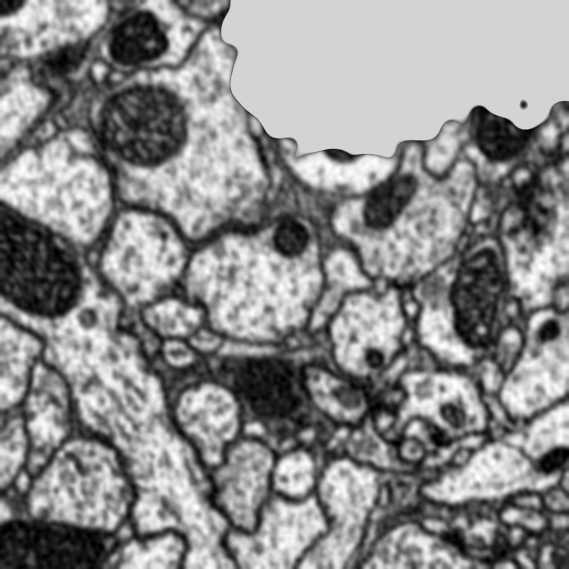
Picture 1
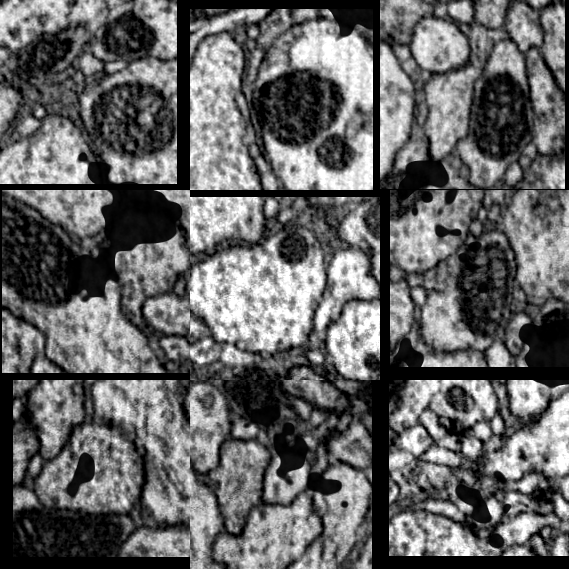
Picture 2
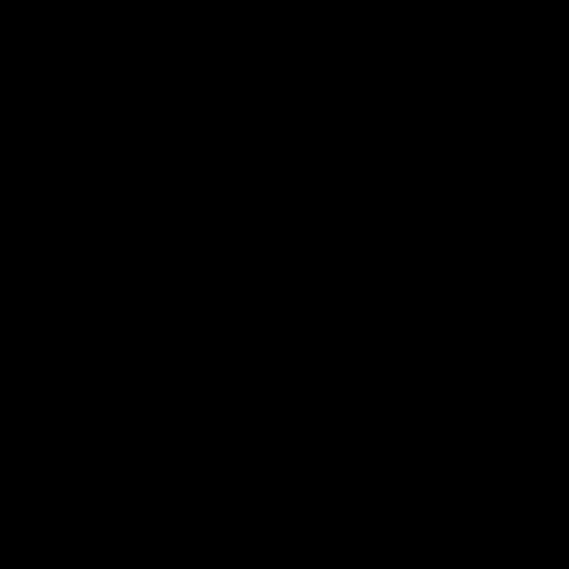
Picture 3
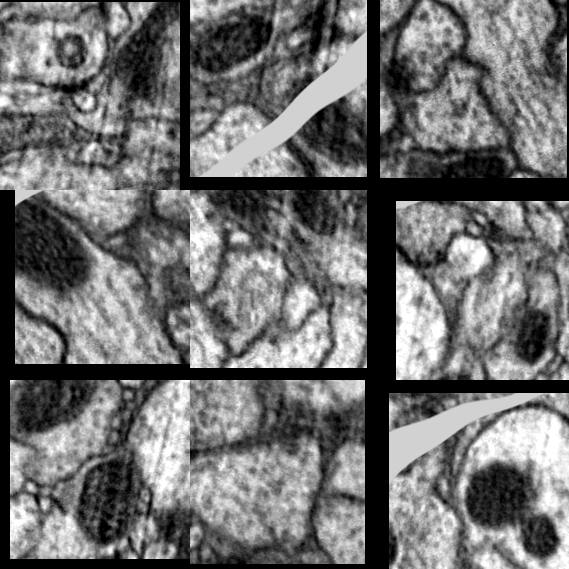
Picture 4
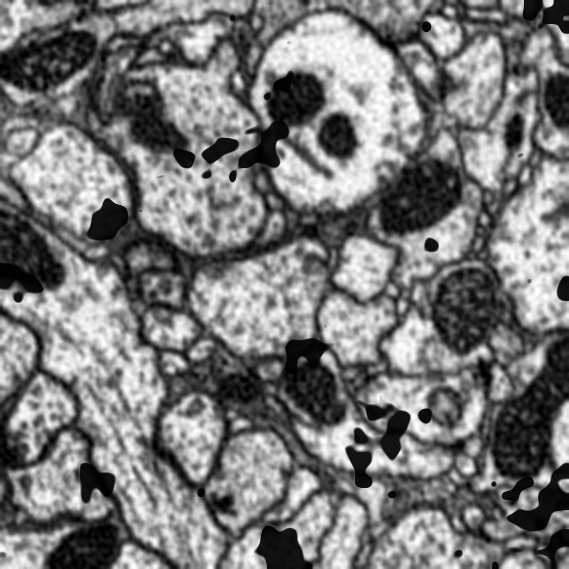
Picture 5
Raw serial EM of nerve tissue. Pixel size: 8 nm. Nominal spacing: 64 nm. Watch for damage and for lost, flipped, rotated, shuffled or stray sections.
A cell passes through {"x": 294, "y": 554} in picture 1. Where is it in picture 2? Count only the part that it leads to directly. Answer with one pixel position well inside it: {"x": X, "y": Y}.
{"x": 276, "y": 536}

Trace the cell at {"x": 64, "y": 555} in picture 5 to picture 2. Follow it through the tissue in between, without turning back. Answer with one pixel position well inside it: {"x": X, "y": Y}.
{"x": 79, "y": 549}

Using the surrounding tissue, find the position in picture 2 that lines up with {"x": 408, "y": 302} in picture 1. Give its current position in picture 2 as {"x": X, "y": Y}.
{"x": 418, "y": 289}

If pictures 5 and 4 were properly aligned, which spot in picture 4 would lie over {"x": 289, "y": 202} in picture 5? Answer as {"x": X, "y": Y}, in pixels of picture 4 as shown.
{"x": 286, "y": 406}

